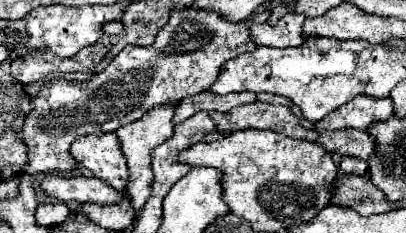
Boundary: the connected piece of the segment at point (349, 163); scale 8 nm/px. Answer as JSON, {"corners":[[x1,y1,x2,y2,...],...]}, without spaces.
{"corners":[[344,157,342,163,340,163,340,169,346,173,346,175,364,175,364,177,370,177,368,173,368,163,366,161,360,161,356,157]]}

